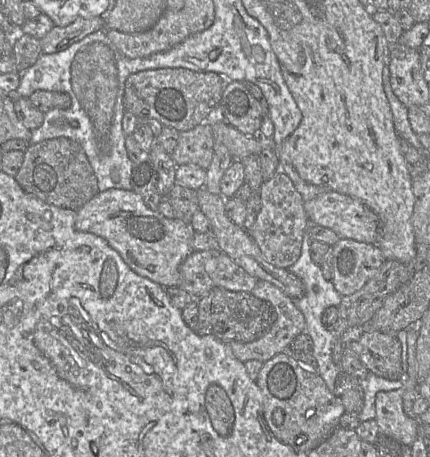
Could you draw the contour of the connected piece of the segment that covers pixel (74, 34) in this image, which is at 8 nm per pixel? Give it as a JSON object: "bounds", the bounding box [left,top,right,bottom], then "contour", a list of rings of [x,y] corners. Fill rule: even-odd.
{"bounds":[40,16,105,54],"contour":[[[103,16],[78,19],[64,27],[54,26],[40,39],[42,53],[52,54],[65,50],[72,44],[85,38],[87,35],[100,30],[105,30]]]}

